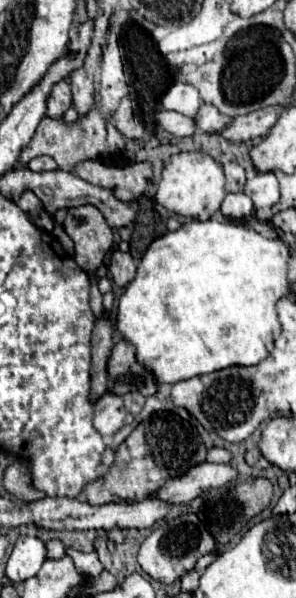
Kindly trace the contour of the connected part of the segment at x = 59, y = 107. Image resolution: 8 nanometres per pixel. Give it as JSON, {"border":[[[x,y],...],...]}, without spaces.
{"border":[[[60,81],[52,87],[52,93],[48,97],[48,117],[64,117],[68,107],[72,105],[72,93],[70,93],[70,83]]]}

